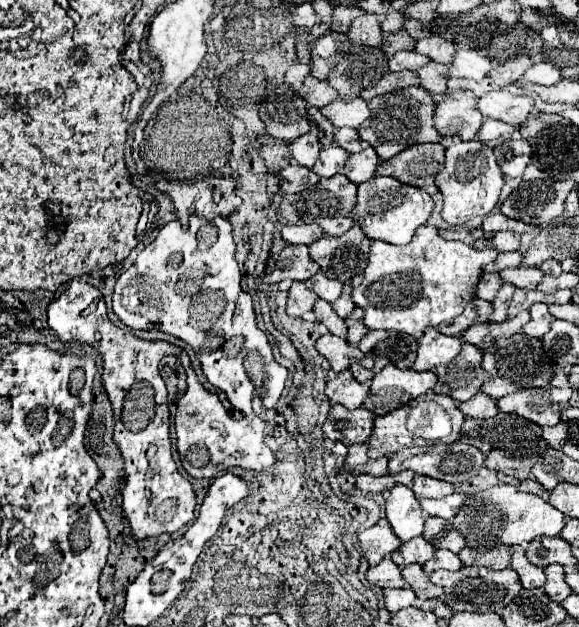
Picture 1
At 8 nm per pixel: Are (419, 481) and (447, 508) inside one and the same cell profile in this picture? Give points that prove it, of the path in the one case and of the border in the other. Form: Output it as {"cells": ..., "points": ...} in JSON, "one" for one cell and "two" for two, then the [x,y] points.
{"cells":"two","points":[[419,499],[442,499],[443,497],[448,497],[449,495],[452,495],[455,492]]}

